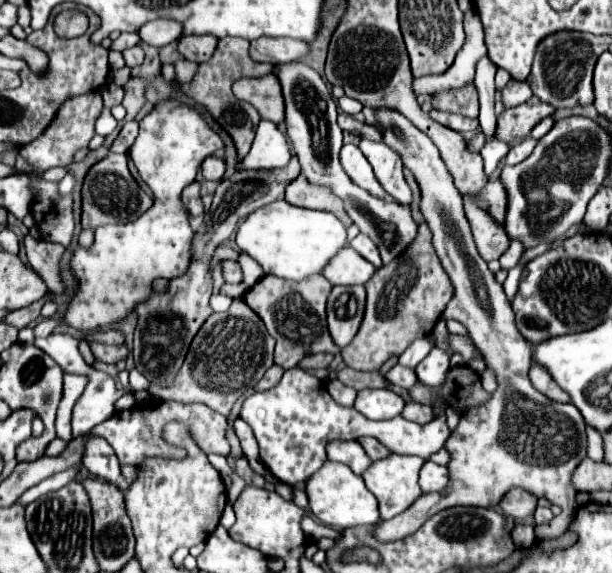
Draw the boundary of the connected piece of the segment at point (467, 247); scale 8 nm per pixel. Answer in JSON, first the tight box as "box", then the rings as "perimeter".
{"box":[376,107,588,541],"perimeter":[[[386,107],[378,109],[378,125],[384,129],[384,141],[402,155],[404,167],[412,171],[420,187],[420,213],[434,235],[436,255],[454,285],[454,297],[446,305],[442,317],[456,319],[468,329],[474,345],[484,353],[486,365],[496,373],[498,389],[488,403],[474,411],[466,411],[458,427],[446,439],[444,449],[450,453],[450,463],[446,465],[450,471],[450,483],[446,485],[446,491],[420,495],[402,515],[382,521],[376,529],[376,537],[380,541],[402,539],[422,527],[422,523],[436,511],[456,505],[494,507],[510,487],[522,487],[562,507],[562,513],[554,516],[550,523],[534,527],[538,540],[556,539],[566,533],[572,523],[570,519],[574,519],[572,473],[578,463],[586,459],[588,449],[584,417],[572,403],[556,403],[534,391],[528,379],[532,347],[522,339],[514,325],[514,313],[502,285],[478,255],[464,215],[462,195],[456,191],[452,175],[432,139],[402,113]]]}

